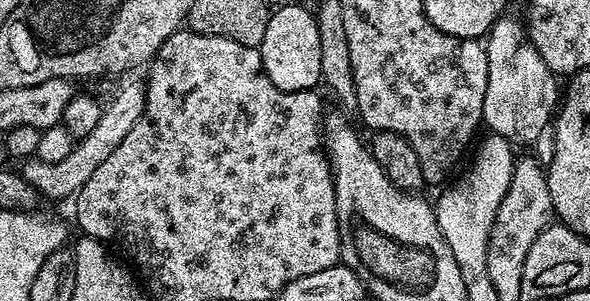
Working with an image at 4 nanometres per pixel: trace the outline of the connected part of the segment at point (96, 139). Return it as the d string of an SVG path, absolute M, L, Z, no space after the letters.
M142 79L129 81L111 101L106 101L101 114L101 122L97 122L97 126L93 126L93 130L72 147L71 152L64 160L41 162L32 158L26 161L21 168L21 175L25 178L25 182L32 184L40 197L46 199L47 196L51 200L63 200L66 196L74 197L79 189L85 186L85 182L89 182L89 178L93 178L93 170L97 170L97 166L101 166L101 162L105 162L105 158L109 158L109 154L113 154L113 150L117 150L117 146L121 146L125 134L129 134L129 130L133 130L137 118L141 118L141 114L145 110L146 101L146 83Z

